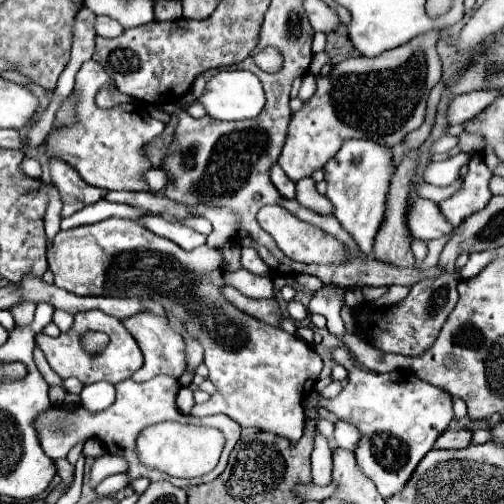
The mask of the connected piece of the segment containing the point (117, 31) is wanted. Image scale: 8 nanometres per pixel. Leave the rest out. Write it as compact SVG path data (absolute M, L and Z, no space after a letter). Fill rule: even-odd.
M99 16L97 18L97 34L103 38L117 38L121 36L121 26L117 20L109 16Z

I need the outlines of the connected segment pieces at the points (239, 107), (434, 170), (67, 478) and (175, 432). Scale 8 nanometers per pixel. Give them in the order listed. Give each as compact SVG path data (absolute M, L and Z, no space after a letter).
M221 70L217 76L209 80L199 102L205 106L207 114L215 120L249 120L261 114L265 106L265 94L259 78L253 72Z
M461 152L445 162L431 162L425 170L425 182L433 186L451 186L455 180L459 180L459 170L467 162L467 154Z
M63 458L63 460L57 460L57 462L55 462L55 468L57 468L57 474L63 478L63 482L65 482L67 486L71 486L73 474L75 474L75 466L69 464L69 462Z
M163 422L149 426L141 432L137 440L137 452L143 464L159 468L169 476L177 478L195 478L211 472L221 456L225 438L219 430L207 426L183 426L177 422Z

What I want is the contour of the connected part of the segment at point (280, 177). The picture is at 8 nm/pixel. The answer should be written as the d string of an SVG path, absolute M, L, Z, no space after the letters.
M279 164L271 166L271 182L275 184L275 188L285 196L285 198L295 198L295 184L283 174Z

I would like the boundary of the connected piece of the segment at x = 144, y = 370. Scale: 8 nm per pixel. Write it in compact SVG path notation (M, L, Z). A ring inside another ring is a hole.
M141 312L133 318L123 320L123 324L135 336L135 340L145 356L145 364L131 376L135 382L147 382L159 374L167 374L173 378L179 378L183 374L183 370L185 370L185 342L179 334L173 332L167 318L157 316L153 312Z

